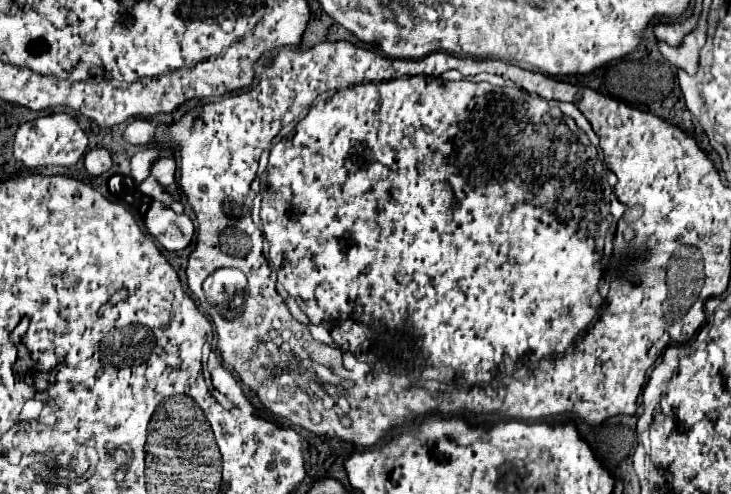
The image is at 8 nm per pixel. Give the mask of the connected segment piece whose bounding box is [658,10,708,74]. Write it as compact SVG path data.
M700 12L700 18L698 18L698 26L684 36L682 44L678 48L672 48L668 46L666 42L658 42L658 48L662 52L664 58L668 58L674 66L678 68L684 68L688 74L694 74L696 68L698 68L698 50L704 46L706 42L706 22L708 18L708 12Z

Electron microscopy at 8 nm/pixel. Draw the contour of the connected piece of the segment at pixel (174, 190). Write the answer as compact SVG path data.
M158 158L152 166L152 176L160 180L164 190L168 190L174 198L178 198L178 184L176 184L176 160L174 158Z

